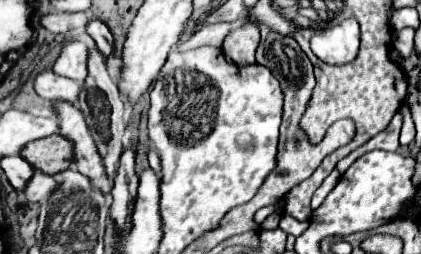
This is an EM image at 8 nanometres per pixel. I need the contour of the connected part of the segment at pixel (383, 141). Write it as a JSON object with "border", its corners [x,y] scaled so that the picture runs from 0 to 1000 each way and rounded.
{"border":[[[943,445],[929,484],[919,492],[919,508],[910,508],[900,531],[881,539],[872,563],[862,563],[857,579],[848,579],[834,610],[824,610],[819,626],[805,634],[805,673],[815,681],[824,657],[829,657],[829,618],[857,618],[867,610],[872,594],[886,594],[886,587],[910,587],[910,594],[943,594],[948,579],[948,508],[952,508],[952,453]]]}

